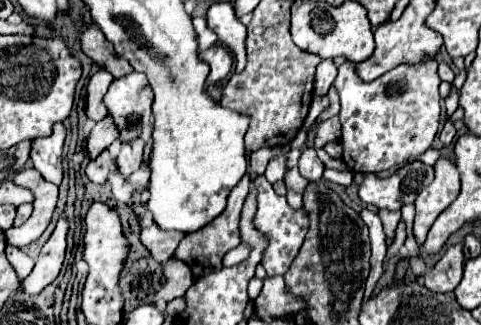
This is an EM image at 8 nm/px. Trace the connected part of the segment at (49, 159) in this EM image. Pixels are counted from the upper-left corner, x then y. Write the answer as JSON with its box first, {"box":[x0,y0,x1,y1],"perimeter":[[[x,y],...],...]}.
{"box":[31,124,65,184],"perimeter":[[[53,124],[51,136],[41,136],[31,142],[31,160],[35,170],[41,172],[41,176],[53,184],[61,184],[63,172],[61,172],[61,148],[65,142],[65,126]]]}

